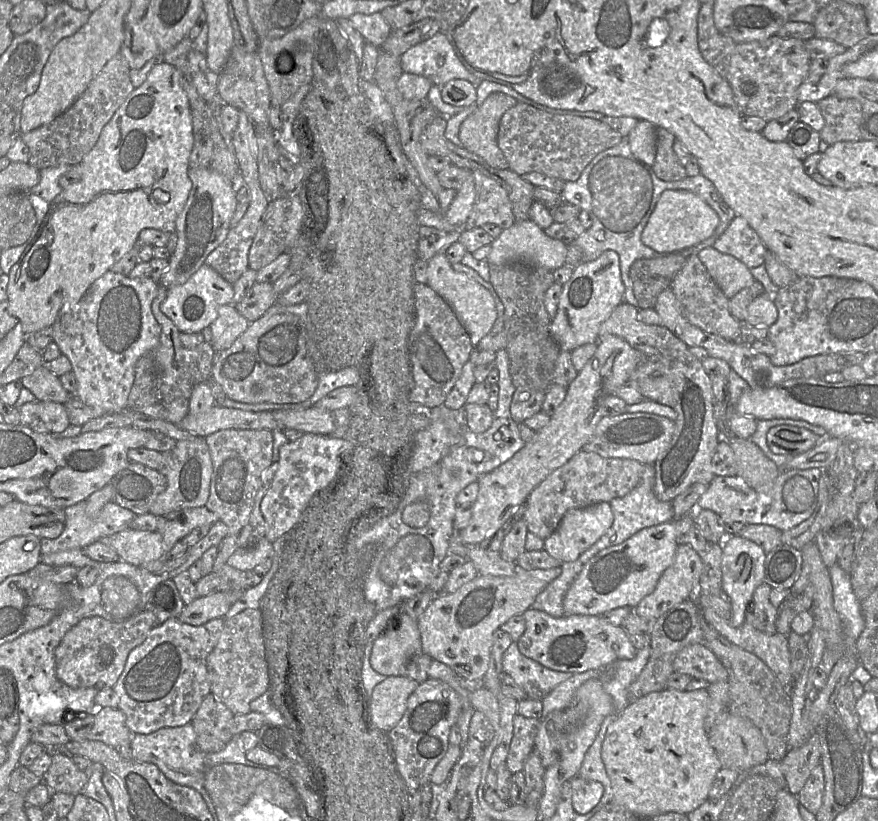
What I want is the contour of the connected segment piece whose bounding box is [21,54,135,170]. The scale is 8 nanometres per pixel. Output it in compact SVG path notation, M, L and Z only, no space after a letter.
M121 54L115 55L66 112L49 124L21 134L30 151L29 164L38 170L61 165L79 165L96 145L104 126L134 89L128 62Z

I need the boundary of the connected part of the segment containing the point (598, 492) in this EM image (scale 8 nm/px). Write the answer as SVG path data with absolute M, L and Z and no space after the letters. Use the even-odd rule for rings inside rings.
M580 450L528 496L522 508L522 519L528 532L546 540L557 529L568 510L583 509L601 502L609 503L614 498L625 496L639 484L645 466L632 459L603 458L596 453Z

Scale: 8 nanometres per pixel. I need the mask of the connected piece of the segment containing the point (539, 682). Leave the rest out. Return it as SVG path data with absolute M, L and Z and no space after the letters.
M512 642L503 655L503 672L513 678L527 694L528 699L543 701L558 685L574 674L558 672L525 657L517 643Z

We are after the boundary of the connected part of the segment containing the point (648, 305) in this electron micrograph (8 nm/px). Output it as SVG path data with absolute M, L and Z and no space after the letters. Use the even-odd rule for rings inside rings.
M681 252L638 259L630 267L638 309L654 309L659 294L670 288L674 276L686 262Z

